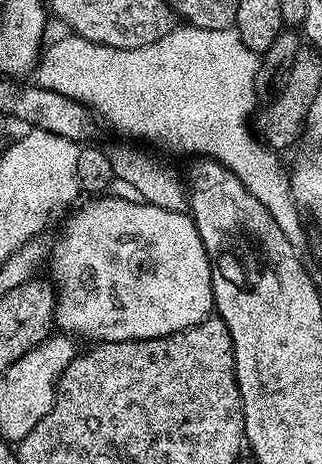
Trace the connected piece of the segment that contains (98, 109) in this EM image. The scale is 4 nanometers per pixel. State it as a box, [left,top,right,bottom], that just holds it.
[34,25,302,248]

